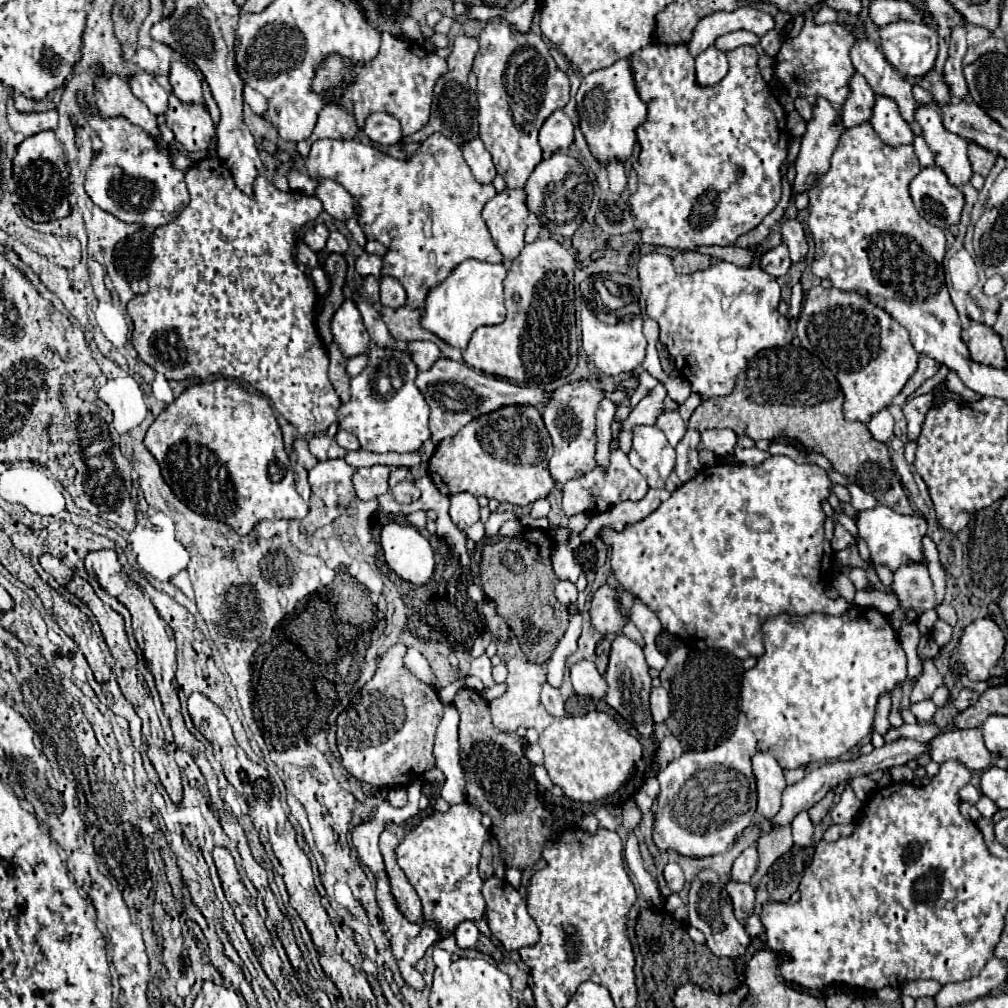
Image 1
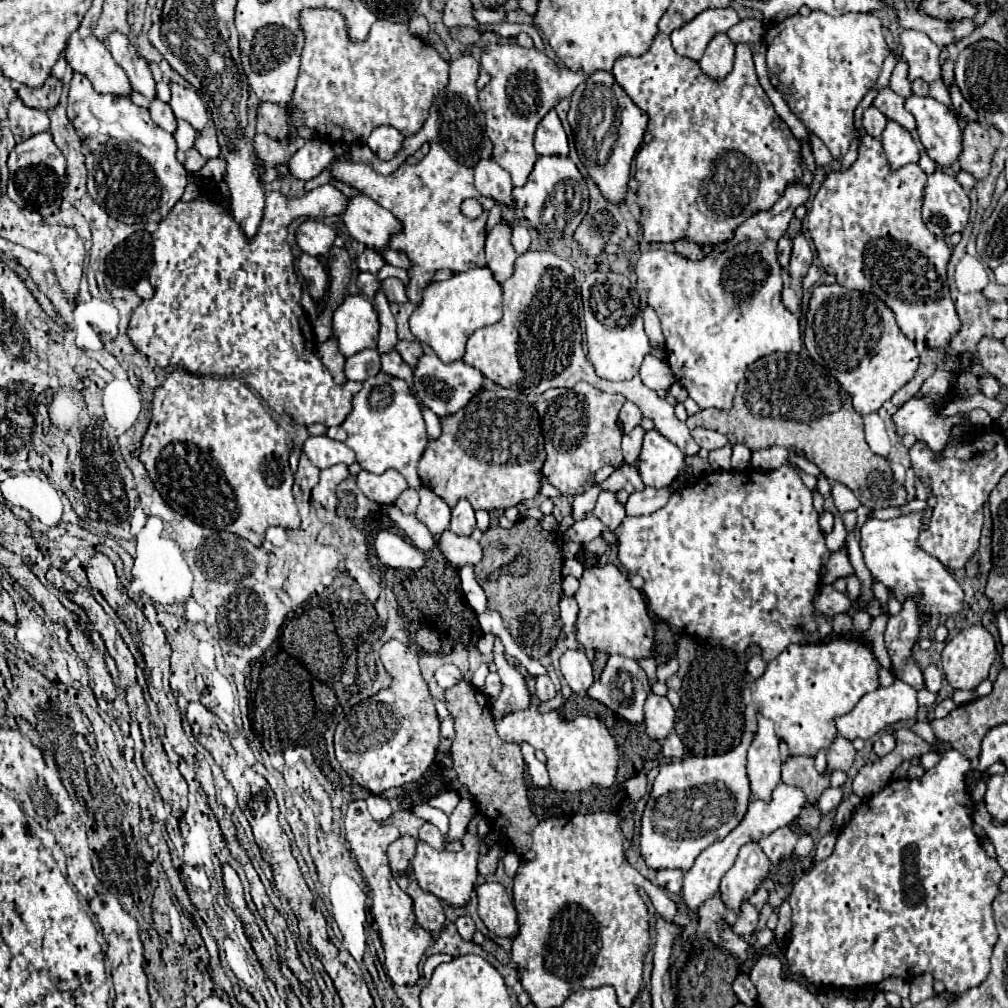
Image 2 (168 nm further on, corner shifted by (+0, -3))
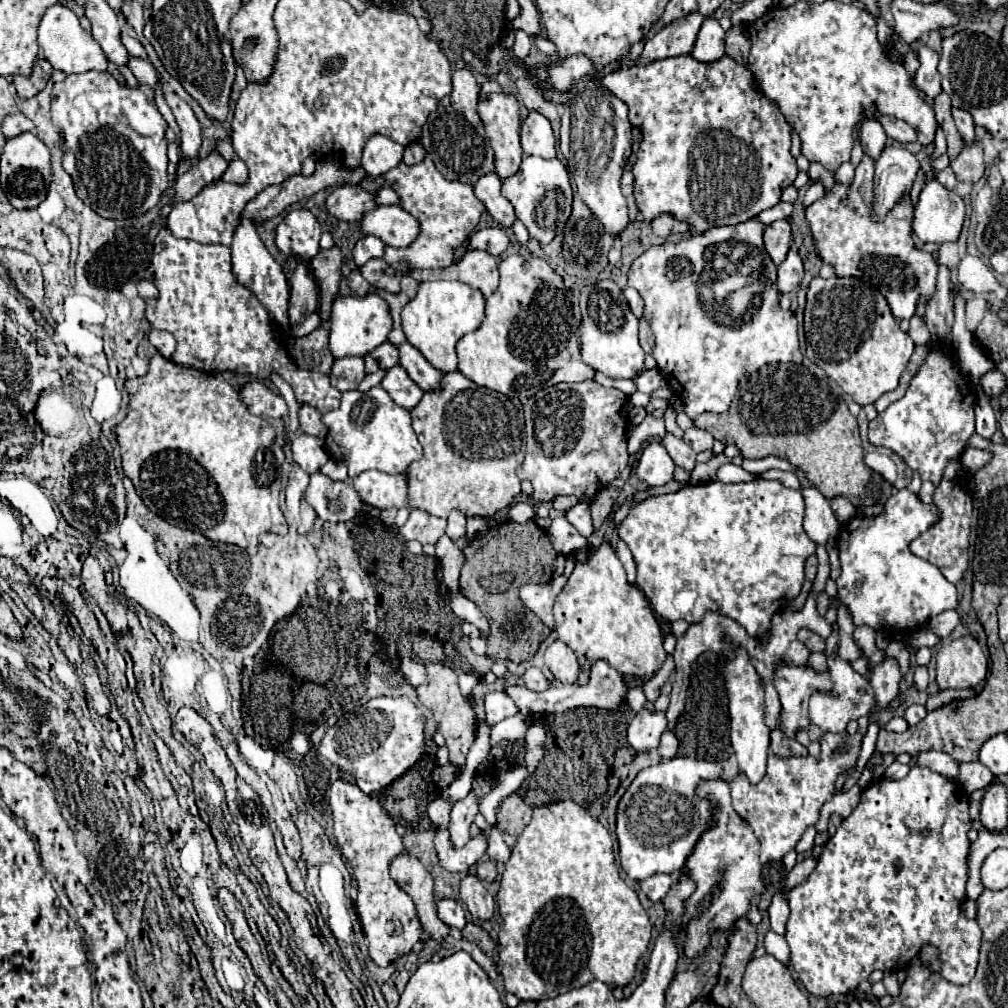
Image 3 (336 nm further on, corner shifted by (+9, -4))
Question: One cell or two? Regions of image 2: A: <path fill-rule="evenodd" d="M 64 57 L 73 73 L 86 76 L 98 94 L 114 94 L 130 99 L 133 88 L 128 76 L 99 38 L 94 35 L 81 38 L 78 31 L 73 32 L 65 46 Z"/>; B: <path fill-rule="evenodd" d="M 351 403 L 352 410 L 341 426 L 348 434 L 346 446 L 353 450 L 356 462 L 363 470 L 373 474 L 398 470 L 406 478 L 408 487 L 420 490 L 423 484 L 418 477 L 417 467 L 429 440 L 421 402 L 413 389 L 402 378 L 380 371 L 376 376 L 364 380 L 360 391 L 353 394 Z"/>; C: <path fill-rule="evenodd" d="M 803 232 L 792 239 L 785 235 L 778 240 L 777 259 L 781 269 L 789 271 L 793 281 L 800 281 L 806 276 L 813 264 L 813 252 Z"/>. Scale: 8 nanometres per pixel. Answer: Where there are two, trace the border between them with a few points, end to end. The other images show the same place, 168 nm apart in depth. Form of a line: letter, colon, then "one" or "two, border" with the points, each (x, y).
A: one
B: one
C: two, border (791, 239), (791, 251), (786, 269)

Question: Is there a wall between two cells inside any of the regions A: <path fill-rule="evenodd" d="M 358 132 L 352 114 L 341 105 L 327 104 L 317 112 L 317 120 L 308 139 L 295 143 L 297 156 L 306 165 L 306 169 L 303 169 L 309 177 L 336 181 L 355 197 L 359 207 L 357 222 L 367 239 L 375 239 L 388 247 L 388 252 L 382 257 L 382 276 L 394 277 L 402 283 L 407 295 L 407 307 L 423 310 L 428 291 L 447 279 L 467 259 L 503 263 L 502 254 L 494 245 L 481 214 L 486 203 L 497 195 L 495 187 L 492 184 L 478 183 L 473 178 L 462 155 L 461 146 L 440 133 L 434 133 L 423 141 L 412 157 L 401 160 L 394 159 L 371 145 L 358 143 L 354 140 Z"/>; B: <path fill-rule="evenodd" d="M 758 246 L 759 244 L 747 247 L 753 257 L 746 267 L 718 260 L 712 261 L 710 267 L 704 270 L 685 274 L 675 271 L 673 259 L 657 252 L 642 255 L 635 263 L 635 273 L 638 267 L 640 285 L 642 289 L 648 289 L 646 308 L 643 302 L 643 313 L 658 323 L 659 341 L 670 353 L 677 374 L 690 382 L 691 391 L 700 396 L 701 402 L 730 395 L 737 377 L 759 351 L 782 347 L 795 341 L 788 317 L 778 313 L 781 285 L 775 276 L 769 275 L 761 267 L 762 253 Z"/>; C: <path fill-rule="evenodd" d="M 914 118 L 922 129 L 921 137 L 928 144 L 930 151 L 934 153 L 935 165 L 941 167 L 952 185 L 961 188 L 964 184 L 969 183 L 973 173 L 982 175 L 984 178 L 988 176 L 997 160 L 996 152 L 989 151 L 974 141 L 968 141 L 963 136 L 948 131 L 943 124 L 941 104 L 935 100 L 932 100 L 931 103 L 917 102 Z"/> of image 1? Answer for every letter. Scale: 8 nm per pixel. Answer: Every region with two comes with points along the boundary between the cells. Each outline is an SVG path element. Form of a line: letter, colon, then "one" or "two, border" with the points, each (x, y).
A: two, border (353, 140), (320, 138), (310, 146), (304, 161)
B: one
C: two, border (969, 141), (967, 143), (967, 157), (973, 172)

